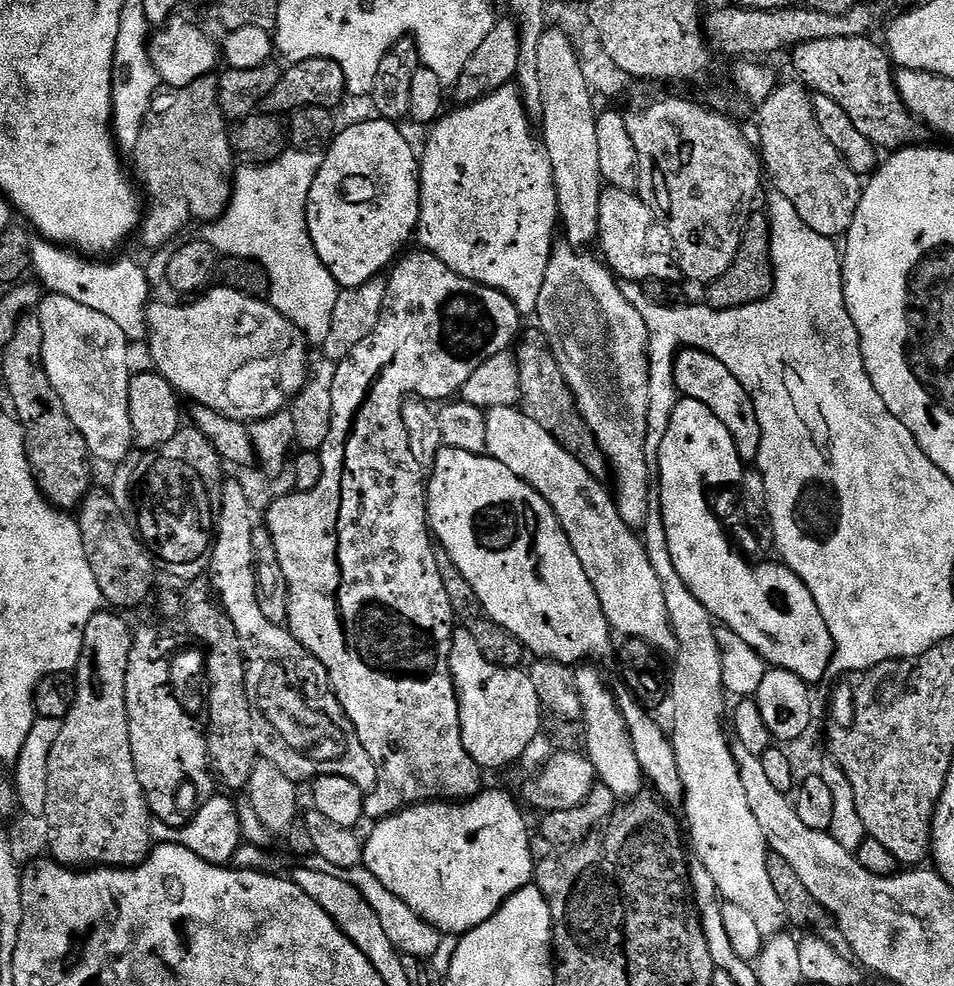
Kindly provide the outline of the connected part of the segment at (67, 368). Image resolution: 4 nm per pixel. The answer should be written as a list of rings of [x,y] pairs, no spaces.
[[[48,294],[40,301],[38,315],[42,322],[42,358],[46,366],[46,374],[50,374],[50,386],[58,390],[58,398],[66,406],[66,414],[70,414],[70,422],[78,426],[78,434],[86,438],[89,453],[97,461],[109,466],[123,464],[129,459],[128,451],[133,451],[132,427],[130,426],[130,406],[128,391],[133,373],[128,372],[128,348],[130,342],[118,325],[110,322],[103,314],[90,310],[90,306],[82,306],[82,302],[74,302],[74,298]]]

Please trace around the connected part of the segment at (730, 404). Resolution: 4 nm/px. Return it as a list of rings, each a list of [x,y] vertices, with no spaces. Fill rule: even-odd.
[[[685,348],[679,353],[672,367],[676,391],[681,397],[702,402],[702,406],[710,406],[710,410],[730,430],[734,438],[734,446],[738,446],[740,459],[745,462],[755,461],[756,455],[760,452],[760,443],[762,442],[762,430],[758,426],[758,414],[754,410],[754,402],[750,394],[726,370],[723,359],[718,356],[711,356],[709,352],[703,352],[697,348]]]

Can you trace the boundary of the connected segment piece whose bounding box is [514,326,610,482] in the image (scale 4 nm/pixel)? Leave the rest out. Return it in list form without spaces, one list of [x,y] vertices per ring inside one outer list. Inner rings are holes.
[[[532,326],[527,332],[528,329],[519,337],[514,348],[520,383],[519,407],[530,418],[534,418],[534,422],[538,422],[538,426],[542,426],[542,430],[551,434],[567,452],[578,458],[578,462],[586,466],[586,470],[595,480],[607,481],[610,469],[606,454],[598,446],[590,426],[586,426],[566,378],[562,378],[562,370],[550,350],[546,334],[536,326]]]

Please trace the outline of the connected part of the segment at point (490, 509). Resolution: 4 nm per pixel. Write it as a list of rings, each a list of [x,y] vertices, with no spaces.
[[[446,447],[441,448],[427,477],[426,487],[428,489],[428,523],[439,547],[443,549],[448,559],[454,562],[454,566],[462,570],[462,578],[466,578],[466,582],[474,586],[474,594],[478,594],[478,602],[482,602],[490,619],[498,622],[498,626],[510,630],[510,634],[514,634],[514,638],[523,642],[525,649],[531,655],[533,652],[533,657],[557,660],[560,664],[576,666],[581,662],[595,661],[592,660],[595,656],[604,656],[611,650],[613,637],[610,635],[606,614],[602,614],[602,602],[598,602],[598,594],[594,594],[594,586],[590,586],[590,578],[586,578],[586,570],[582,570],[582,562],[578,562],[578,554],[574,554],[574,546],[570,546],[570,538],[566,538],[566,530],[562,530],[556,512],[550,506],[550,502],[546,502],[541,492],[534,490],[525,480],[518,478],[514,470],[502,466],[502,462],[498,462],[492,456],[470,454],[466,450]]]

